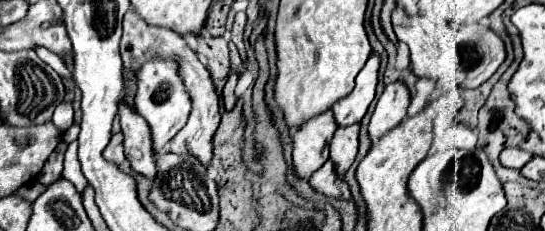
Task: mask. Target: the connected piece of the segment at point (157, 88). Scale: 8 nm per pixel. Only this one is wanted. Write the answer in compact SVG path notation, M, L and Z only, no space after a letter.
M153 57L149 59L139 71L137 71L137 111L141 113L141 117L145 117L145 121L151 127L151 135L153 135L153 149L161 151L163 145L167 145L173 135L177 135L177 131L181 131L181 127L185 127L185 119L189 117L191 111L191 99L189 93L185 91L183 79L179 75L179 63L177 59L161 59L161 57Z

